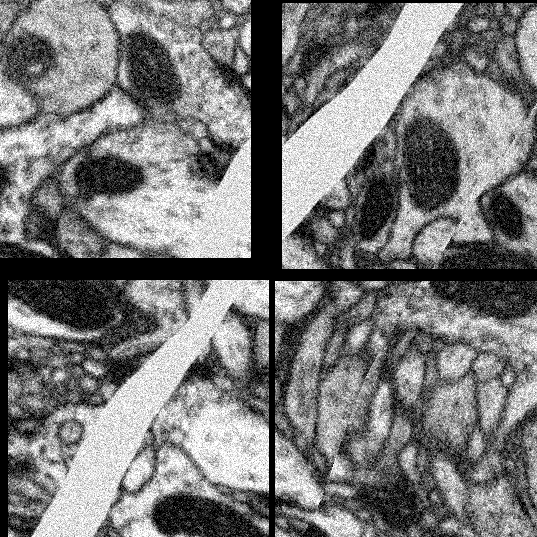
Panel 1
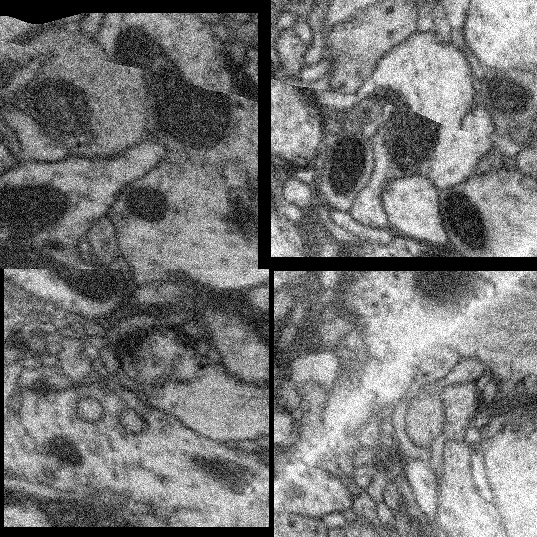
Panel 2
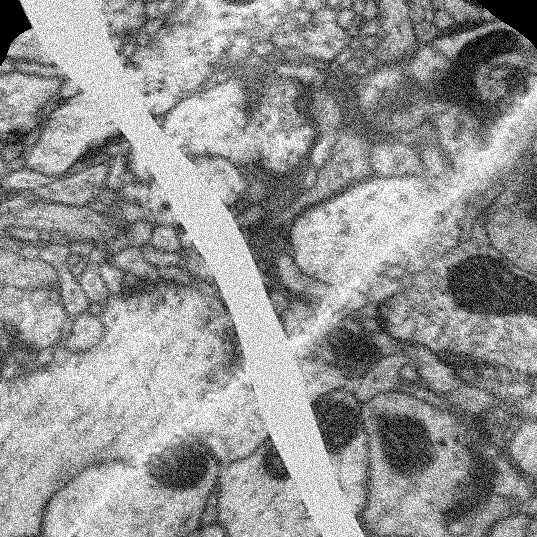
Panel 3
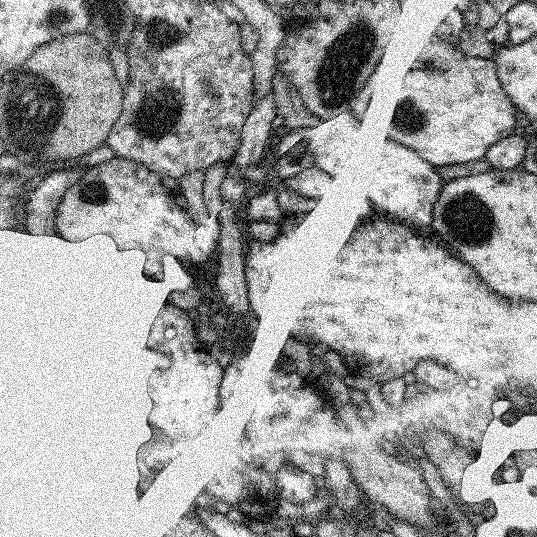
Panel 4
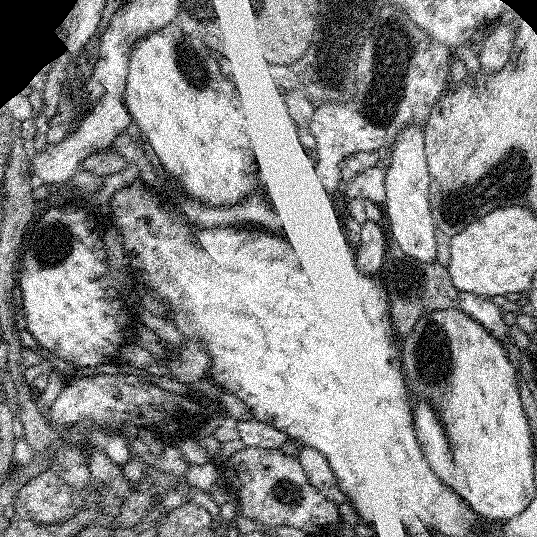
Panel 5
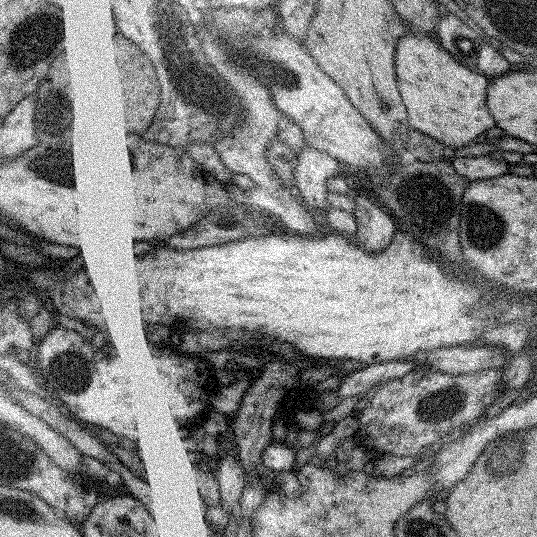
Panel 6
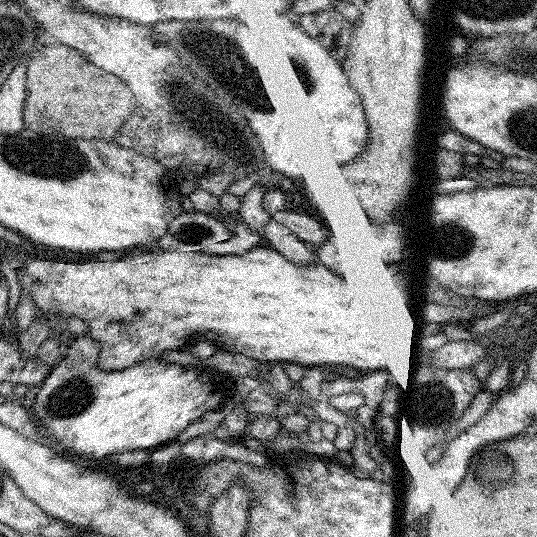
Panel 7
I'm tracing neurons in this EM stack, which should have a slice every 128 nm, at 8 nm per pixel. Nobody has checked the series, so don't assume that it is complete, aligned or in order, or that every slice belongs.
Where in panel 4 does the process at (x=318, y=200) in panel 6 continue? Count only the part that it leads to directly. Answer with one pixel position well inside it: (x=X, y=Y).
(x=258, y=125)

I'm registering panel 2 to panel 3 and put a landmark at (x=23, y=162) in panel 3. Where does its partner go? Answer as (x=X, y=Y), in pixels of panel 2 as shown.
(x=322, y=502)

